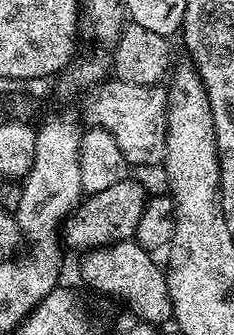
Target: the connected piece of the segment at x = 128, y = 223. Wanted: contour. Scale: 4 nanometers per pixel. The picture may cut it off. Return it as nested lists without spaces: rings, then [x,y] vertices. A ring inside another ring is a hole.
[[[131,179],[114,183],[114,187],[106,187],[106,191],[85,196],[62,223],[63,244],[67,248],[69,245],[72,249],[87,251],[135,238],[145,200],[146,192],[144,193],[143,187]]]

